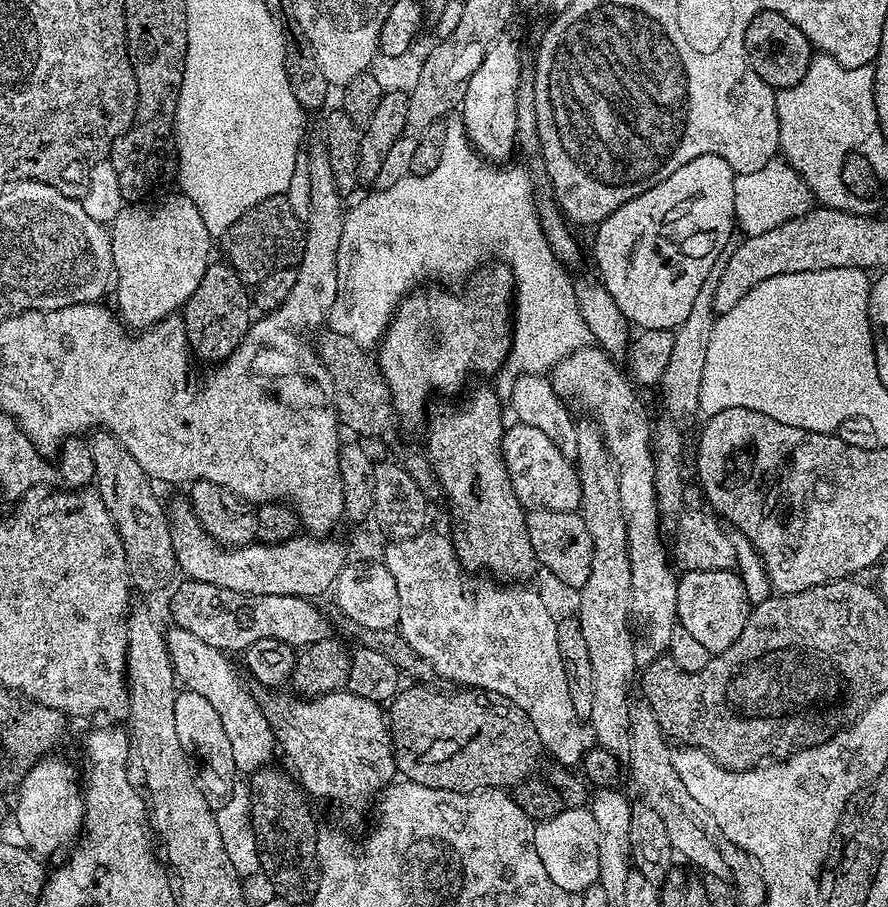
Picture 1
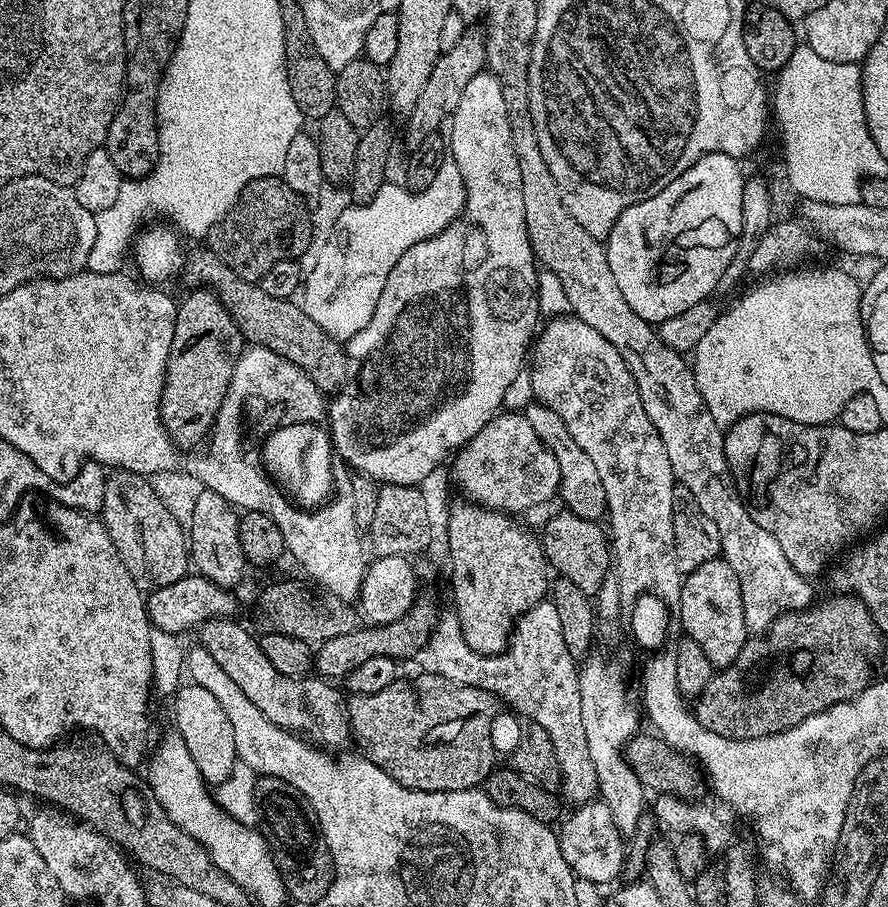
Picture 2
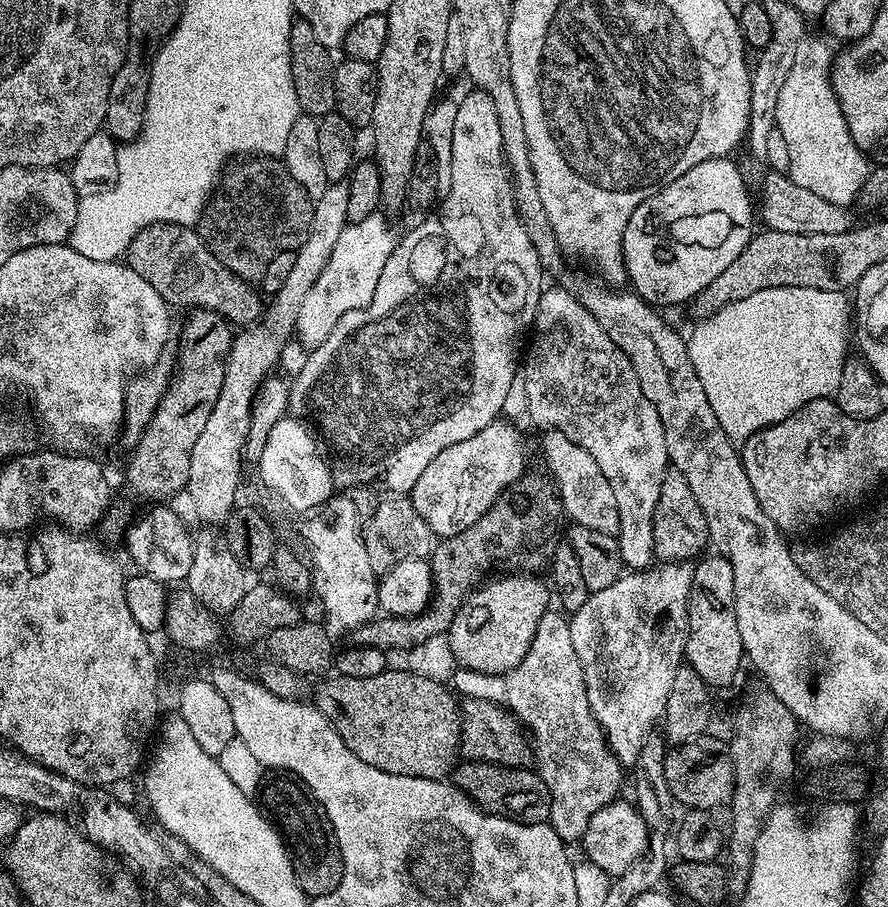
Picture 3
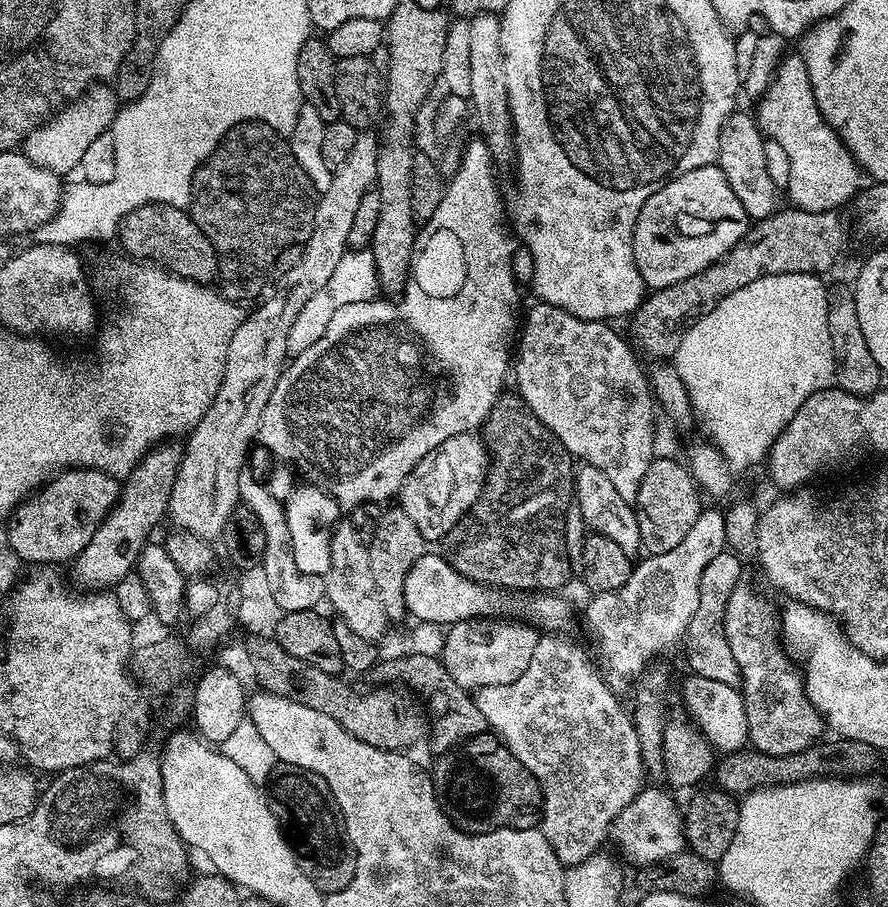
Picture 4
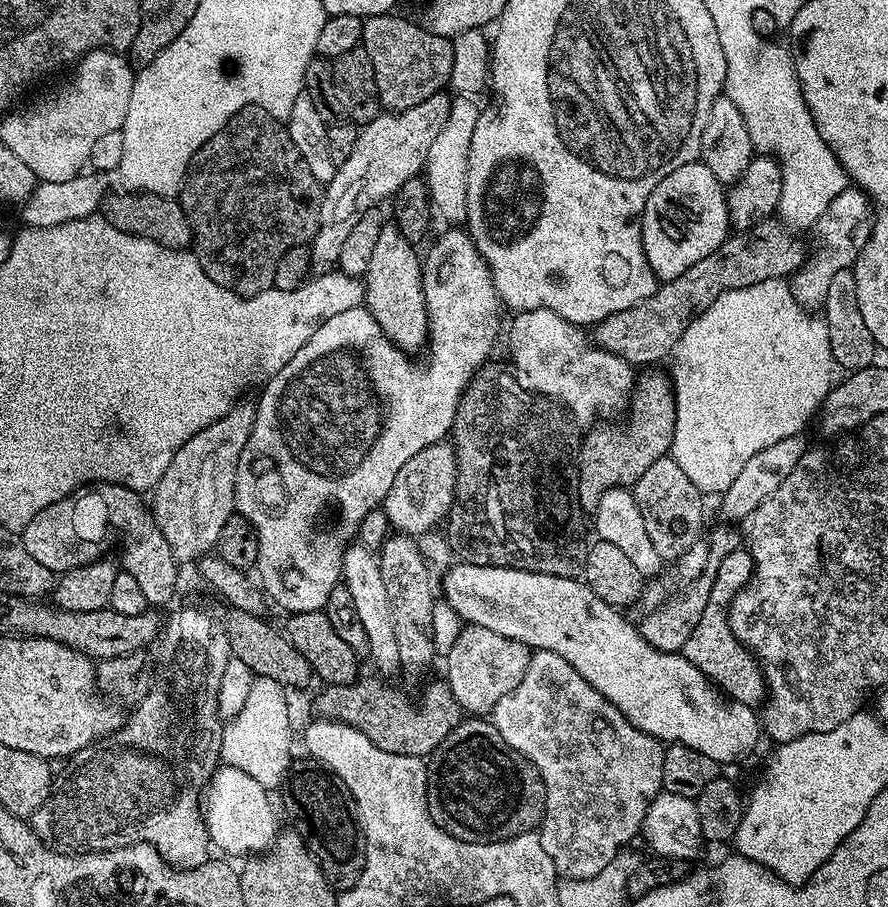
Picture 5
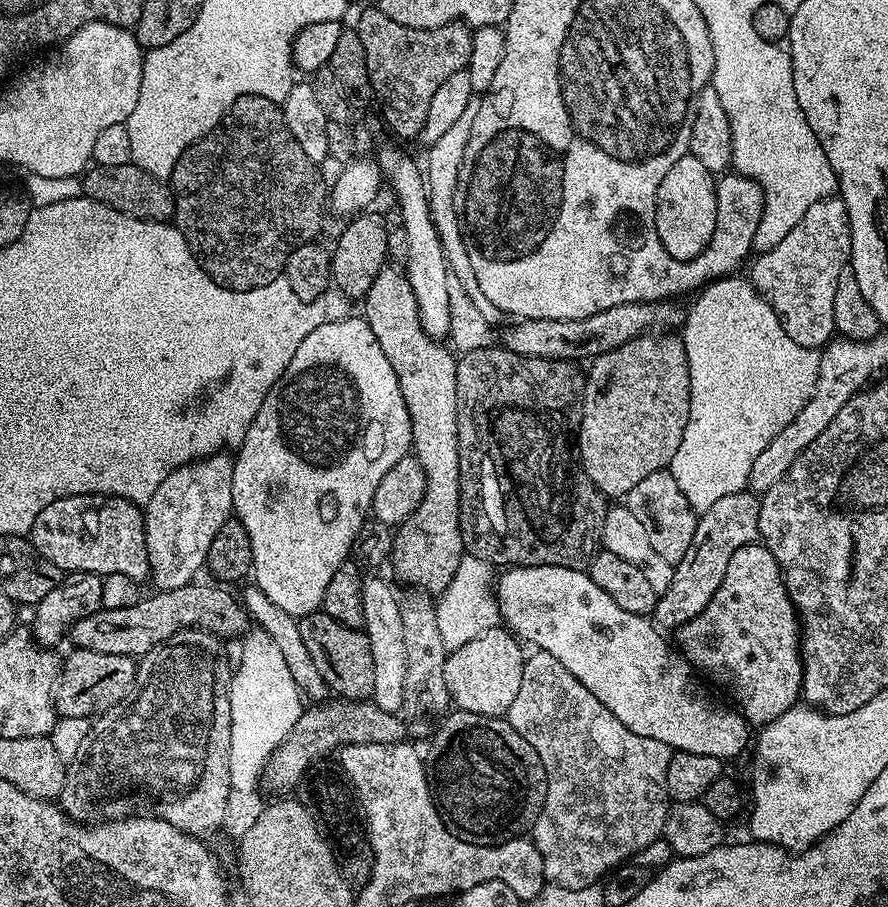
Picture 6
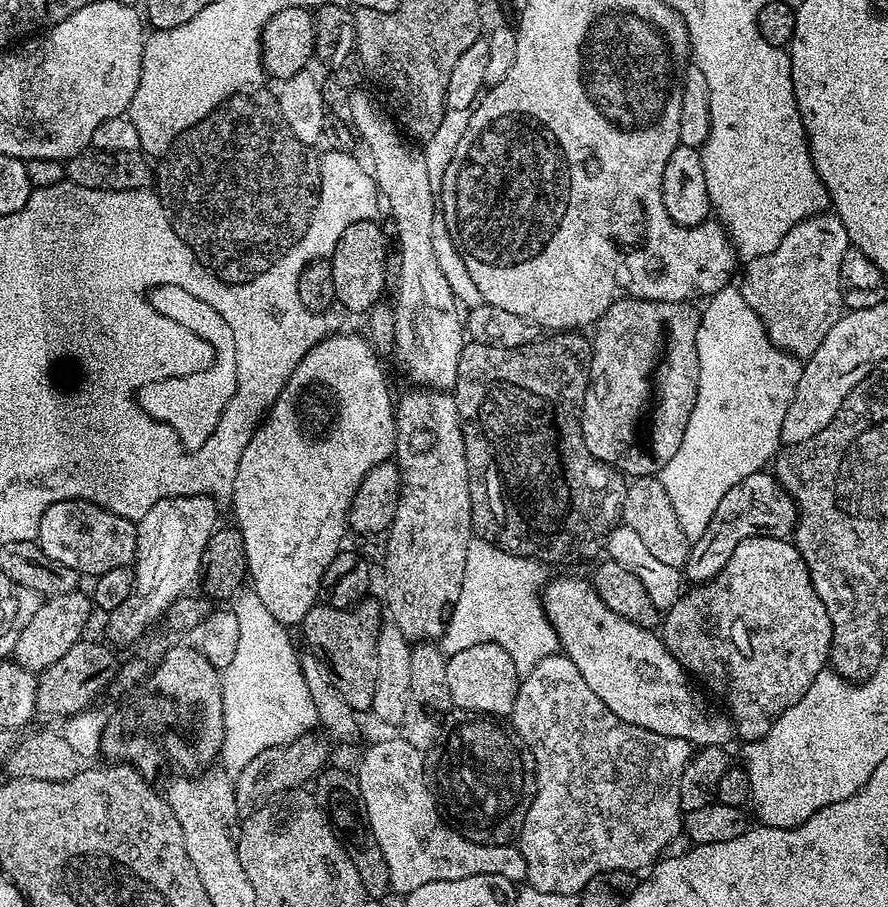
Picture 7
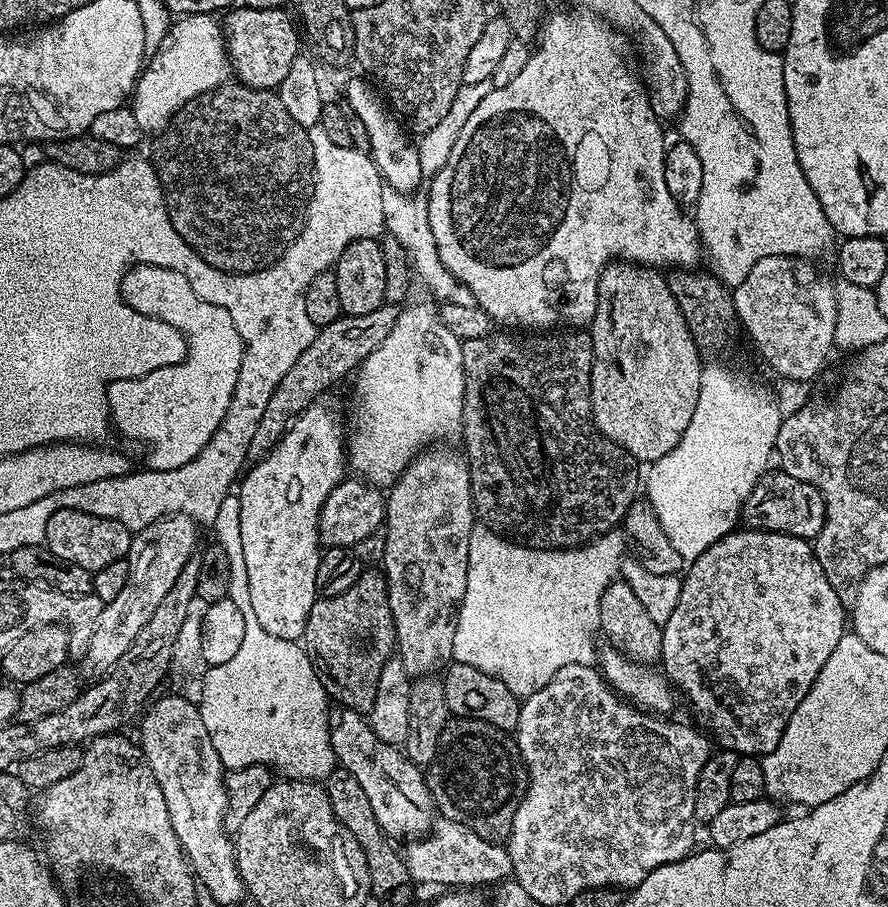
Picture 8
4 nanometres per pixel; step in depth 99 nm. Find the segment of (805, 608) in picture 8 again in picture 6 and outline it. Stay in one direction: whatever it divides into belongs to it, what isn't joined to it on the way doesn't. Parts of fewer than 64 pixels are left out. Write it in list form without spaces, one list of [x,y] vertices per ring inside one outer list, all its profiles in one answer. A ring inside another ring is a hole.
[[[763,543],[747,544],[734,550],[734,558],[730,558],[730,566],[724,571],[722,586],[718,586],[714,598],[710,598],[706,610],[683,624],[675,636],[680,655],[697,673],[705,672],[718,687],[732,695],[737,704],[733,705],[749,725],[768,725],[774,718],[797,707],[804,686],[802,620],[788,596],[780,563]]]

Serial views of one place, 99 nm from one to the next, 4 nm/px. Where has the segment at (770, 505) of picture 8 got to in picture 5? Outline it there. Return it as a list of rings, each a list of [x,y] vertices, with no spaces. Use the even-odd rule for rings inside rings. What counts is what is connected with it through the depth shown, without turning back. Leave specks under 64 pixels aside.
[[[724,527],[728,528],[716,528],[712,532],[712,537],[707,537],[708,567],[689,583],[692,585],[680,597],[670,597],[657,612],[652,612],[644,621],[639,621],[638,627],[642,638],[646,638],[646,642],[650,642],[650,646],[654,646],[659,652],[683,653],[686,646],[686,638],[690,638],[690,634],[694,634],[694,626],[698,626],[698,618],[710,598],[712,580],[716,577],[715,569],[722,562],[722,558],[726,558],[726,554],[730,554],[734,549],[741,547],[741,537],[739,540],[736,537],[735,530],[732,529],[735,527]]]

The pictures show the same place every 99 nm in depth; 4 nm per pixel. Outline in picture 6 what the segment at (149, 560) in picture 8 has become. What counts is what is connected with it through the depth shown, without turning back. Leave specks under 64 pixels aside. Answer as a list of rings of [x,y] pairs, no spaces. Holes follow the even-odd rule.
[[[213,454],[174,471],[143,505],[146,550],[150,558],[150,584],[165,592],[193,583],[196,571],[205,567],[214,536],[233,515],[232,462],[228,454]]]

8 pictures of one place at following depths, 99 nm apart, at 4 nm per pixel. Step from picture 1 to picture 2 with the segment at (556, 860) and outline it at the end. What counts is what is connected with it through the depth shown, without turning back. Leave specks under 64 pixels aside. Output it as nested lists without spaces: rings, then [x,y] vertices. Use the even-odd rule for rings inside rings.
[[[596,798],[586,804],[581,804],[568,821],[563,821],[564,829],[559,829],[560,849],[562,858],[571,866],[573,874],[579,879],[589,880],[597,886],[605,886],[612,879],[619,877],[624,871],[626,851],[625,837],[614,826],[614,814],[604,805],[603,800]]]

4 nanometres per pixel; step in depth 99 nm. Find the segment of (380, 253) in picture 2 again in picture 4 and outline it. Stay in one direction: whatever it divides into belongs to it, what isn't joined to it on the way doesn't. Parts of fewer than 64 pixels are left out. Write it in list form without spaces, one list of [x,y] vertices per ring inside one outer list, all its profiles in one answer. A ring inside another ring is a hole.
[[[349,250],[345,252],[342,262],[338,262],[338,267],[334,274],[326,281],[326,286],[302,306],[302,314],[294,318],[294,326],[290,330],[288,339],[288,351],[295,354],[314,346],[322,334],[326,334],[326,326],[330,326],[330,318],[334,318],[334,310],[342,310],[342,306],[350,306],[350,302],[366,302],[375,300],[378,296],[378,274],[376,273],[376,263],[371,250]]]

